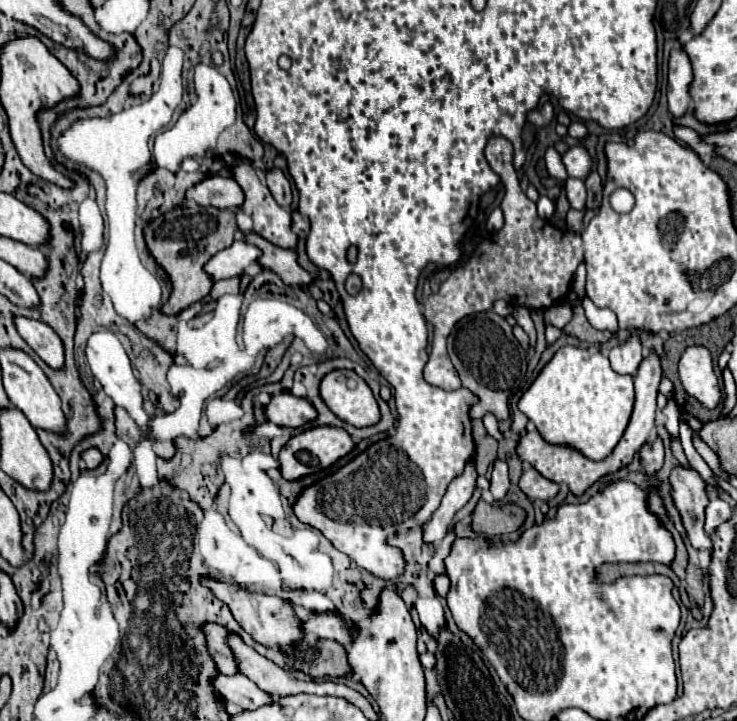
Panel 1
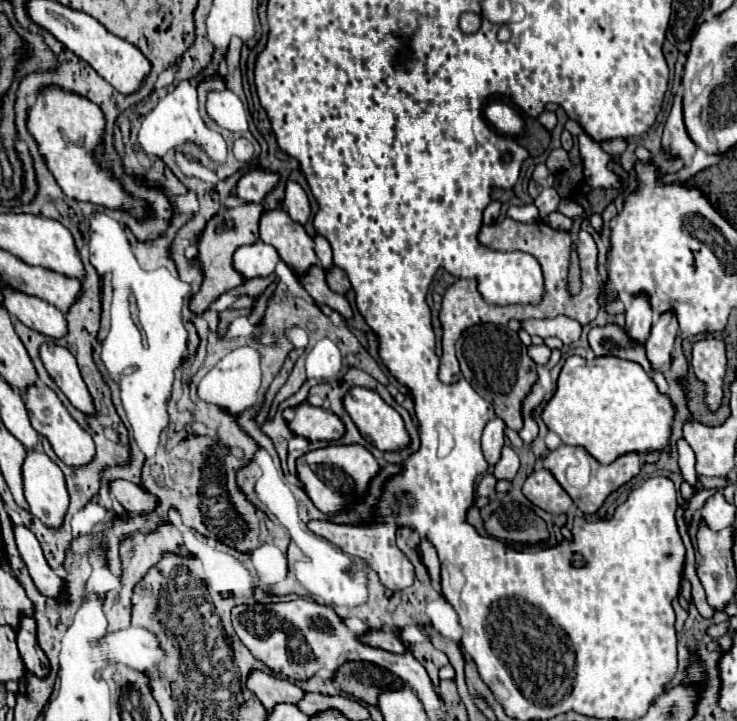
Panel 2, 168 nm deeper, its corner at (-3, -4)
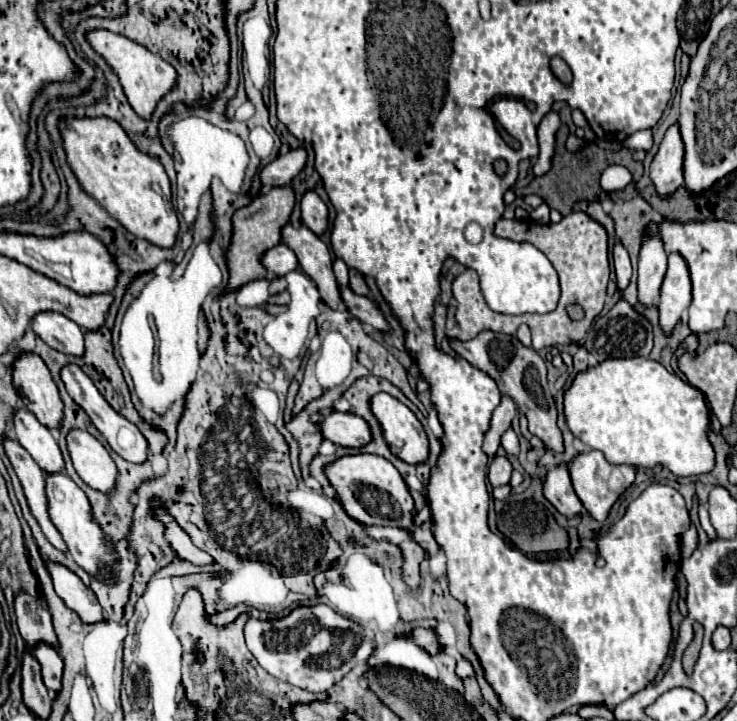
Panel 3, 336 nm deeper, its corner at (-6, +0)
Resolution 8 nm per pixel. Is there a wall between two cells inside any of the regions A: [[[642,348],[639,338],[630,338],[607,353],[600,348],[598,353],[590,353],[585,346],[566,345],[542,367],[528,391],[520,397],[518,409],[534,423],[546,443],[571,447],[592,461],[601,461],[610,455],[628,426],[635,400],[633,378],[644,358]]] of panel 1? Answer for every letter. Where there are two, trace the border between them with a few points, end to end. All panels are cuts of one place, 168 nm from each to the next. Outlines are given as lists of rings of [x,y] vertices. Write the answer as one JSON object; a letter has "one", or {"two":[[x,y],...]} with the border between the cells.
{"A":{"two":[[607,353],[610,365],[617,372],[629,374],[633,377]]}}

